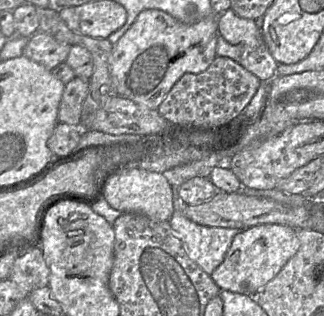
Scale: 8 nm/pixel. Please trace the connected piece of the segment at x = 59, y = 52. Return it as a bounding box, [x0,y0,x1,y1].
[23,31,71,70]

